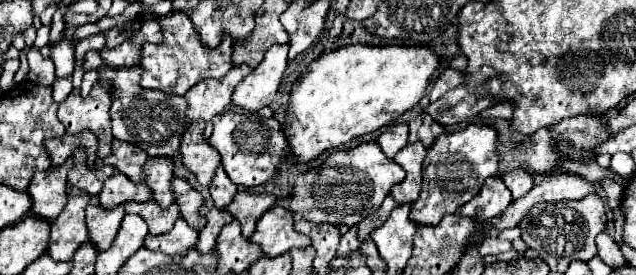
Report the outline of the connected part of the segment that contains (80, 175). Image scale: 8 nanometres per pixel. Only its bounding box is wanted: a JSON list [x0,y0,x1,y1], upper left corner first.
[69,164,115,196]

